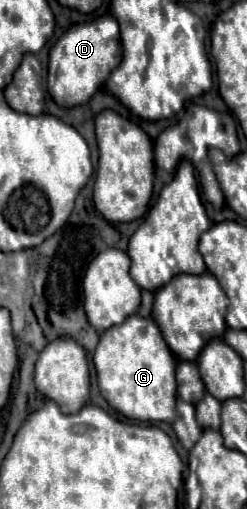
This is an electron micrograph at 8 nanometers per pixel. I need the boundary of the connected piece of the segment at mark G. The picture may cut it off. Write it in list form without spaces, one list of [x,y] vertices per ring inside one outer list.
[[[131,315],[123,323],[101,333],[93,355],[101,395],[107,403],[135,421],[175,421],[175,355],[165,345],[151,317]]]

